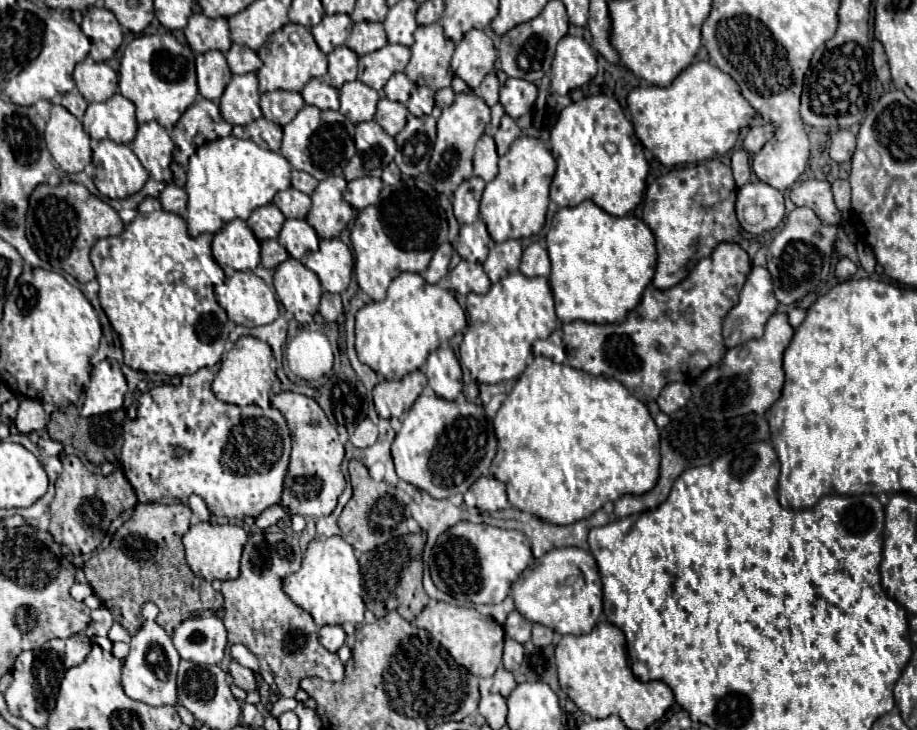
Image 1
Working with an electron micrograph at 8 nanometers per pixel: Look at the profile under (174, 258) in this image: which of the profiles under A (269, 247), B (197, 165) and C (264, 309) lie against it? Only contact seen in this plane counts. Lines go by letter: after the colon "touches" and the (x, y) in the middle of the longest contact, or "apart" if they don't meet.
A: apart
B: touches (187, 229)
C: touches (225, 311)

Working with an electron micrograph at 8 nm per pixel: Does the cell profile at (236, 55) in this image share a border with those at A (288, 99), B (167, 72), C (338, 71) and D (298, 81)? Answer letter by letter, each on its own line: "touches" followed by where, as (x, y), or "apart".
A: apart
B: apart
C: apart
D: touches (260, 60)

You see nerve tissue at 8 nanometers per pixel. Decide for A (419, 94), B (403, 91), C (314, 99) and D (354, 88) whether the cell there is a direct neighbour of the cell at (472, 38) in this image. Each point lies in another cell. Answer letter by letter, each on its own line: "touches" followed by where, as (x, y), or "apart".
A: apart
B: apart
C: apart
D: apart

